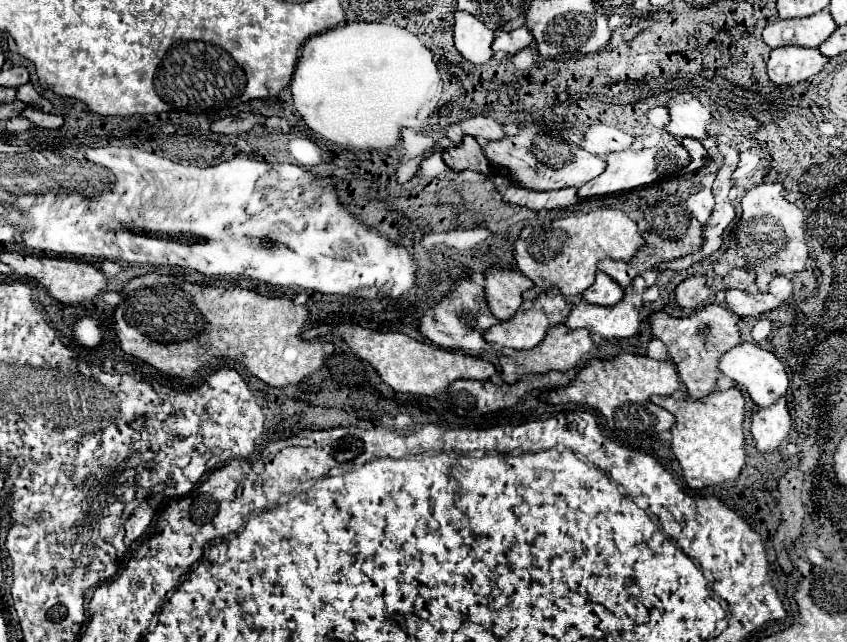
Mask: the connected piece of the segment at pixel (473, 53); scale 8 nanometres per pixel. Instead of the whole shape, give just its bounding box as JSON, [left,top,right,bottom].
[453,11,495,63]

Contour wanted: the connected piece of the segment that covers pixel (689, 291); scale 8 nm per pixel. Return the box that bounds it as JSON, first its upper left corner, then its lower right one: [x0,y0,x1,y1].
[675,277,711,309]

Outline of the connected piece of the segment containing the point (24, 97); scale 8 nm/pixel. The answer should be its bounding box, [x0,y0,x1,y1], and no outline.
[17,83,45,109]

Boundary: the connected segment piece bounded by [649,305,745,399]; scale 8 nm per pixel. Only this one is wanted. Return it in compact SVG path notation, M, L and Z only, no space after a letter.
M705 305L701 311L697 311L691 317L685 317L685 319L675 319L675 317L659 311L659 313L653 313L649 321L651 321L653 335L665 343L665 347L677 367L677 373L681 375L681 379L693 399L705 399L707 395L711 395L717 389L717 379L721 377L719 359L729 349L745 343L739 333L737 317L719 305Z

